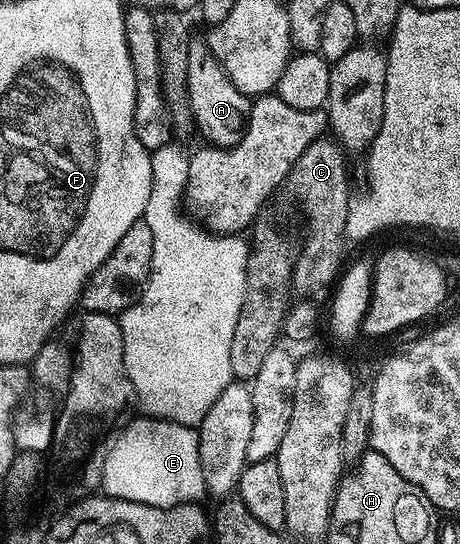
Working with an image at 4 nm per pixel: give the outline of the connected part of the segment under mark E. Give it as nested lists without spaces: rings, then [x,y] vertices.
[[[141,417],[109,439],[110,447],[100,465],[101,489],[111,498],[136,500],[153,507],[174,507],[199,501],[207,489],[197,431],[179,422]]]

